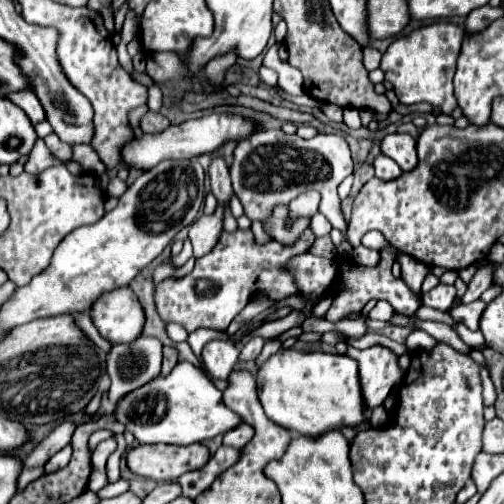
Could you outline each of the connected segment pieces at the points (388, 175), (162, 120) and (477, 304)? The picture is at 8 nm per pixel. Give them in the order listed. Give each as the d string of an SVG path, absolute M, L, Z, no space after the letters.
M379 155L375 157L375 177L383 179L383 181L391 181L397 179L397 175L401 175L403 171L397 167L397 163L393 159L389 159L387 155Z
M147 111L141 121L139 121L139 127L143 133L159 133L163 129L169 127L169 121L167 117L163 117L161 113L153 113L153 111Z
M477 299L477 301L469 303L469 305L461 303L461 305L455 305L455 307L451 309L451 317L453 317L457 323L463 323L463 325L469 327L471 331L475 331L475 329L479 329L479 319L481 319L481 313L483 313L485 307L487 307L487 305L485 305L481 299Z

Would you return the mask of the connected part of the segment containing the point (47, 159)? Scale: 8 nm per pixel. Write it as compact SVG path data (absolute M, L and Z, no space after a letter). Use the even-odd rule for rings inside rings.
M37 139L35 141L35 147L33 147L33 151L31 151L31 157L29 157L29 161L27 161L27 165L25 165L25 171L27 173L41 173L41 171L45 171L47 167L53 167L53 165L59 165L61 161L57 161L51 153L49 153L49 149L45 147L45 143L43 143L43 139Z

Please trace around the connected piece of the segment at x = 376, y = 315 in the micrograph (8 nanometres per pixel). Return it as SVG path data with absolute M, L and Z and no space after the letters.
M380 300L370 311L368 317L373 320L389 321L393 313L395 313L395 311L392 306L387 301Z

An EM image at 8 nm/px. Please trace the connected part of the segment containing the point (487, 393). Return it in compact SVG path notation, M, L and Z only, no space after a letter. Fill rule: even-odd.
M481 369L481 377L483 377L483 401L485 401L485 407L493 405L495 403L495 387L489 379L489 371L487 369Z

